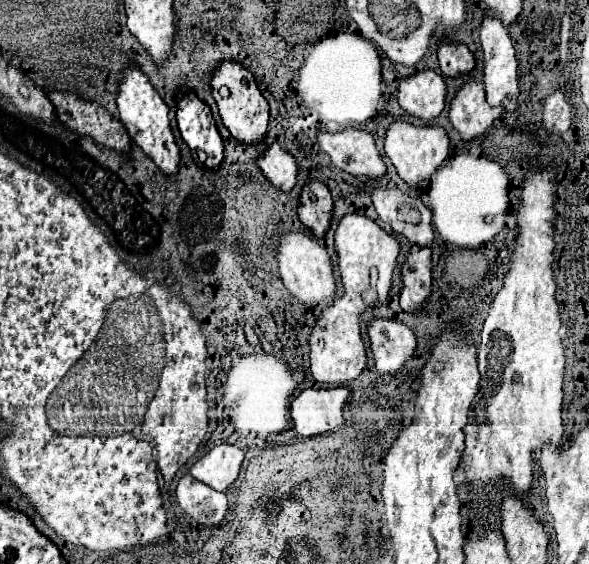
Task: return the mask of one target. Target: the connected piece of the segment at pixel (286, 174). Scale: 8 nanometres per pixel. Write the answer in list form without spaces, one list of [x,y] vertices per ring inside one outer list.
[[[270,144],[258,158],[256,166],[260,168],[262,176],[268,178],[278,190],[290,192],[292,186],[296,184],[296,162],[294,158],[280,148],[280,144]]]

